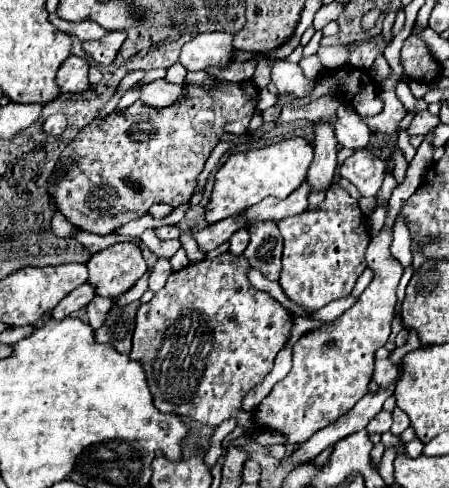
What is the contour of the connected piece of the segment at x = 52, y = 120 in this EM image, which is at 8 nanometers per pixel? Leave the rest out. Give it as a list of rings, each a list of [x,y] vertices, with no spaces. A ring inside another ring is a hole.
[[[53,114],[53,116],[49,116],[49,118],[45,120],[43,130],[45,130],[47,134],[59,136],[59,134],[65,130],[65,124],[67,124],[67,120],[65,120],[65,116],[63,116],[63,114]]]

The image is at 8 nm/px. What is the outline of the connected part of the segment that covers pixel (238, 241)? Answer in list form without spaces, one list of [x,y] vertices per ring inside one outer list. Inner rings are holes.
[[[243,228],[241,232],[235,232],[229,240],[229,252],[233,252],[233,256],[241,256],[243,250],[247,248],[249,244],[249,230]]]

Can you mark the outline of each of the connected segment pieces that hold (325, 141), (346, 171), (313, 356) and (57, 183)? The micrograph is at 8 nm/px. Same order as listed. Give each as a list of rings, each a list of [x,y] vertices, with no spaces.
[[[319,120],[313,124],[313,164],[307,172],[307,180],[313,190],[329,188],[333,182],[333,172],[337,168],[337,138],[333,132],[333,124],[327,120]]]
[[[357,150],[343,162],[339,172],[343,178],[353,182],[363,196],[375,198],[385,178],[385,162],[369,150]]]
[[[431,134],[425,136],[423,146],[417,150],[417,156],[409,164],[407,178],[401,186],[391,192],[389,212],[385,216],[379,236],[375,236],[367,246],[367,264],[375,272],[373,282],[359,296],[357,304],[349,308],[337,320],[321,326],[315,332],[309,332],[297,340],[293,346],[293,370],[275,384],[271,394],[257,406],[253,418],[261,430],[281,432],[287,436],[287,444],[297,444],[309,440],[315,432],[333,424],[337,418],[347,414],[367,392],[373,376],[375,350],[385,346],[391,334],[391,320],[395,316],[397,302],[397,284],[403,274],[403,266],[389,252],[391,228],[401,212],[405,200],[421,186],[425,172],[433,166],[433,146]]]
[[[219,82],[213,90],[203,90],[201,86],[187,86],[187,100],[177,102],[169,108],[155,110],[143,102],[135,102],[125,110],[113,110],[105,118],[93,120],[85,126],[75,140],[67,144],[61,152],[59,164],[67,166],[67,158],[71,158],[63,176],[49,178],[49,196],[55,200],[59,212],[73,224],[85,232],[93,234],[111,234],[117,226],[141,218],[155,202],[165,202],[173,206],[187,204],[193,196],[197,174],[203,170],[205,160],[211,150],[219,144],[223,134],[247,134],[251,116],[257,106],[259,92],[253,82]]]

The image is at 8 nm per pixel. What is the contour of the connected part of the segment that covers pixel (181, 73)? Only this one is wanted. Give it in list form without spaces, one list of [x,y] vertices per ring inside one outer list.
[[[177,63],[168,69],[165,79],[173,84],[183,84],[186,74],[187,70],[180,63]]]

